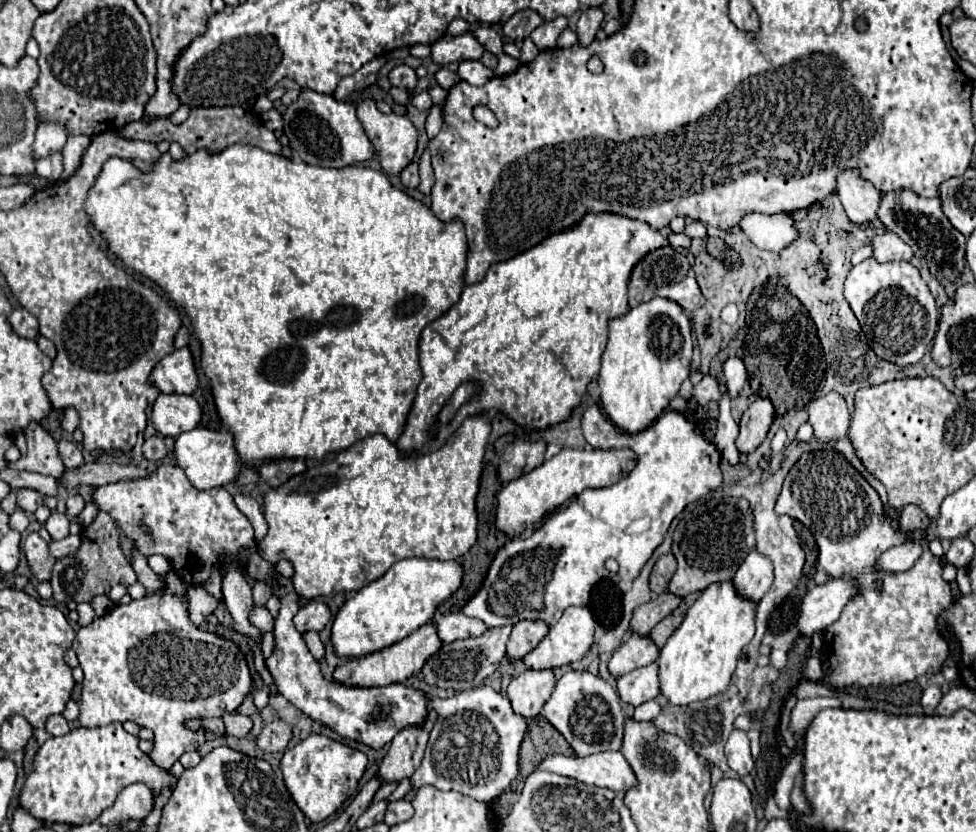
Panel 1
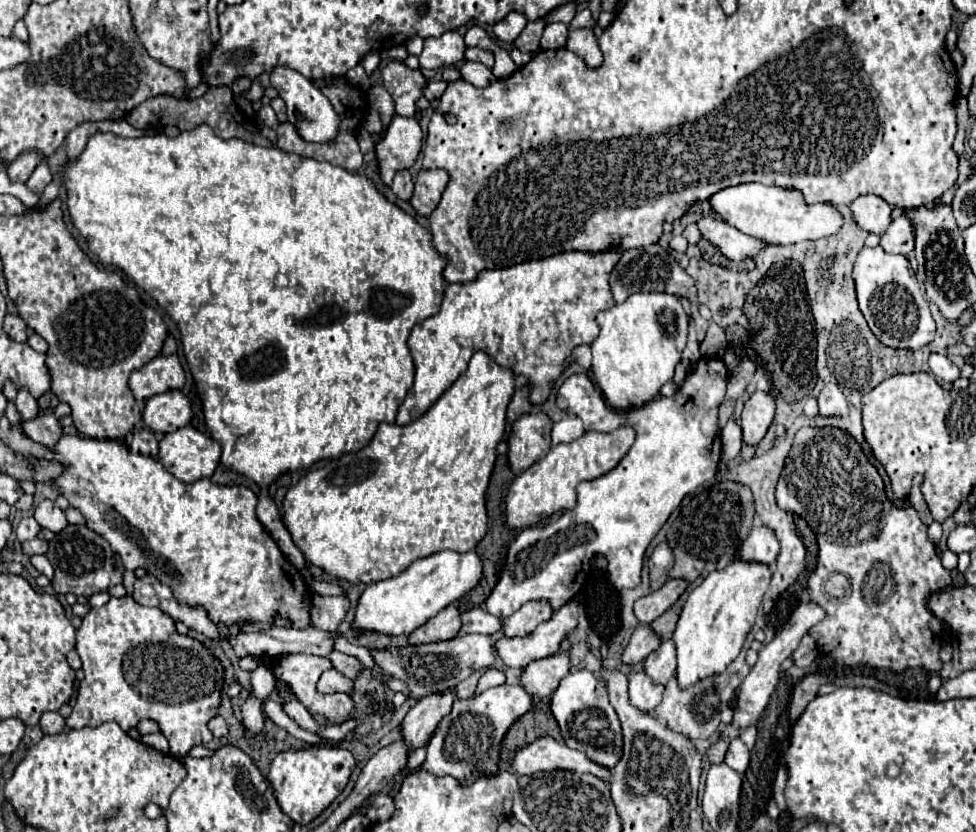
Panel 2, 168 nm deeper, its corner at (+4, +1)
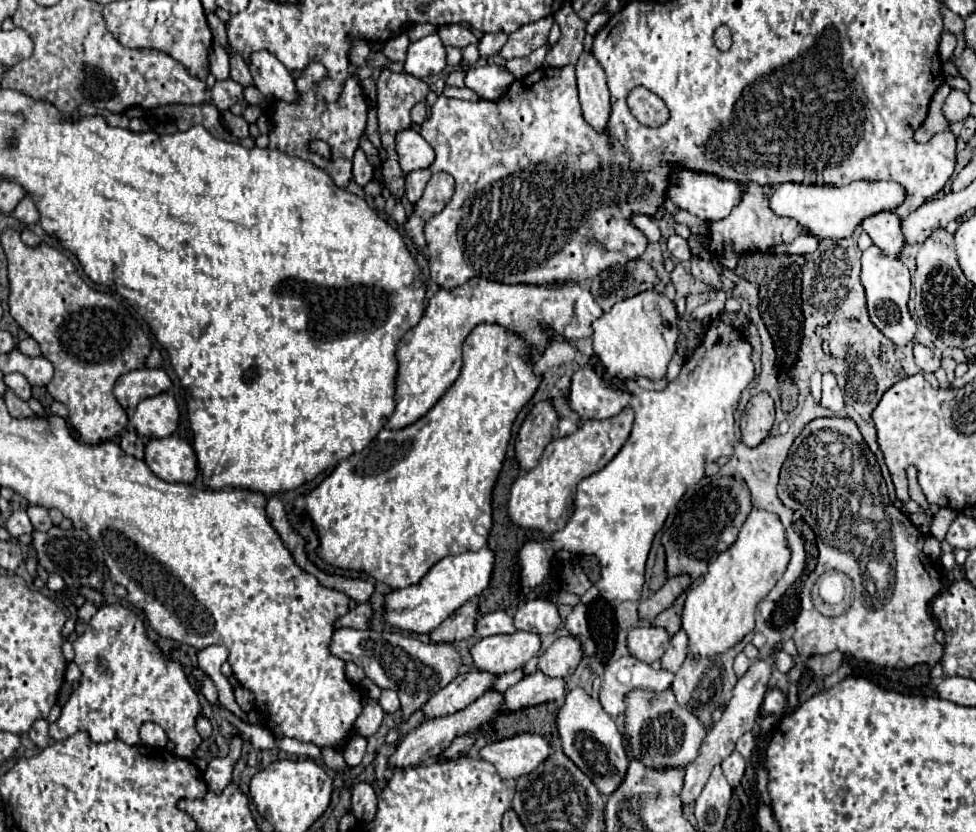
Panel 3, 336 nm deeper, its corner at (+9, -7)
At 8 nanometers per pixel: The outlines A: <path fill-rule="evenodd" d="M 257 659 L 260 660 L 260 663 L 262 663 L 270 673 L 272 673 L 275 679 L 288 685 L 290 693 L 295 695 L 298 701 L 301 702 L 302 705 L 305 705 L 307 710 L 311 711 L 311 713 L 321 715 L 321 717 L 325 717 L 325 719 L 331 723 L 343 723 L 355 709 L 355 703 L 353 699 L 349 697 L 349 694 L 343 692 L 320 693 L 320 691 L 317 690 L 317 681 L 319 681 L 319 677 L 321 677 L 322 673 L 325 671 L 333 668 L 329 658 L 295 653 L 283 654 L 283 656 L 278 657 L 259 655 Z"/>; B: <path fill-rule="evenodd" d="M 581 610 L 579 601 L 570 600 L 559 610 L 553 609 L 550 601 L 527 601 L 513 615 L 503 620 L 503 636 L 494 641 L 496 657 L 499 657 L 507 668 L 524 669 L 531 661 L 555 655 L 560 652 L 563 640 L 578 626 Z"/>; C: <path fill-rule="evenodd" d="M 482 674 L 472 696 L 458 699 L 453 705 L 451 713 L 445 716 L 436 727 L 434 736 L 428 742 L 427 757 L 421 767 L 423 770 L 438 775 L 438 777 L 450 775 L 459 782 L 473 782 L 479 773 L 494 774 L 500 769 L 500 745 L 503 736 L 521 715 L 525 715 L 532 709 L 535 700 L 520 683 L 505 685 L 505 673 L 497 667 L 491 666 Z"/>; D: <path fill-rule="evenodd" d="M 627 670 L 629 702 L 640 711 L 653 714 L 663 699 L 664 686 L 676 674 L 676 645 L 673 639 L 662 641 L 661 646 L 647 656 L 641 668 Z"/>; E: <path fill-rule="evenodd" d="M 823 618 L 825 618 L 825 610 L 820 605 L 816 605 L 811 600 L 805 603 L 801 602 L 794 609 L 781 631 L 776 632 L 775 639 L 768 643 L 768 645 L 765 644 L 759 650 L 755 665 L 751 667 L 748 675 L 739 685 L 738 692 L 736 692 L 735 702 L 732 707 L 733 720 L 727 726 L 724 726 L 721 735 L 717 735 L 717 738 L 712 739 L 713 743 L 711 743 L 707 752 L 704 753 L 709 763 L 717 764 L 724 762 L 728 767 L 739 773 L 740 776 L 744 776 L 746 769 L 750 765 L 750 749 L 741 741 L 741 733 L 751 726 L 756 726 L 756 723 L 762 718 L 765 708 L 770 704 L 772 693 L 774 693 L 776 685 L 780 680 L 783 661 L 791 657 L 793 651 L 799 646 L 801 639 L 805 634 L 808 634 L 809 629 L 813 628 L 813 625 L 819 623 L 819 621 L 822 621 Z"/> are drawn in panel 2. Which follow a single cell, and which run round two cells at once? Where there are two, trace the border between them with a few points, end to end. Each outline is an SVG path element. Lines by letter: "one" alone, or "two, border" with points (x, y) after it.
A: one
B: two, border (555, 610), (547, 620), (541, 622), (527, 634), (522, 636), (503, 635)
C: two, border (504, 684), (492, 686), (472, 696)
D: two, border (641, 668), (652, 678), (663, 686)
E: two, border (739, 738), (735, 737), (729, 743), (723, 757), (724, 761)

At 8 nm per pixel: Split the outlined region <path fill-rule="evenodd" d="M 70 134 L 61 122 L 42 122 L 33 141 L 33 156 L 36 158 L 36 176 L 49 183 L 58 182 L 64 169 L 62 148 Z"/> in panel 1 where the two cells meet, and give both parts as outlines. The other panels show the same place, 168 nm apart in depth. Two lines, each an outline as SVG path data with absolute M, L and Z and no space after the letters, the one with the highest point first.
M46 121L40 123L33 141L33 156L39 159L62 151L68 138L70 138L70 134L61 122Z
M63 151L49 154L49 157L36 159L36 176L49 183L58 182L64 169Z

